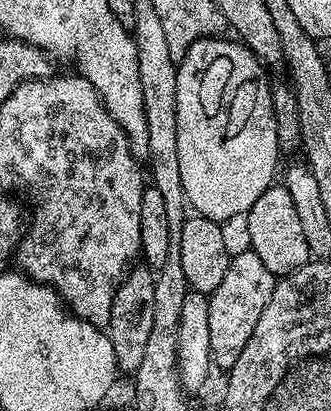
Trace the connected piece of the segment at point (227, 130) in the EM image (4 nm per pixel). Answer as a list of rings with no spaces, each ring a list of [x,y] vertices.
[[[217,35],[214,37],[203,37],[194,42],[190,51],[180,60],[176,66],[176,78],[178,79],[178,171],[182,171],[182,187],[184,188],[184,200],[189,206],[192,205],[197,214],[209,217],[212,221],[227,223],[231,217],[243,218],[249,209],[254,207],[258,199],[269,186],[273,184],[272,176],[276,173],[276,164],[280,161],[282,150],[278,143],[278,131],[274,123],[274,111],[270,103],[270,77],[267,77],[266,66],[247,45],[239,40],[227,41],[227,36]]]

